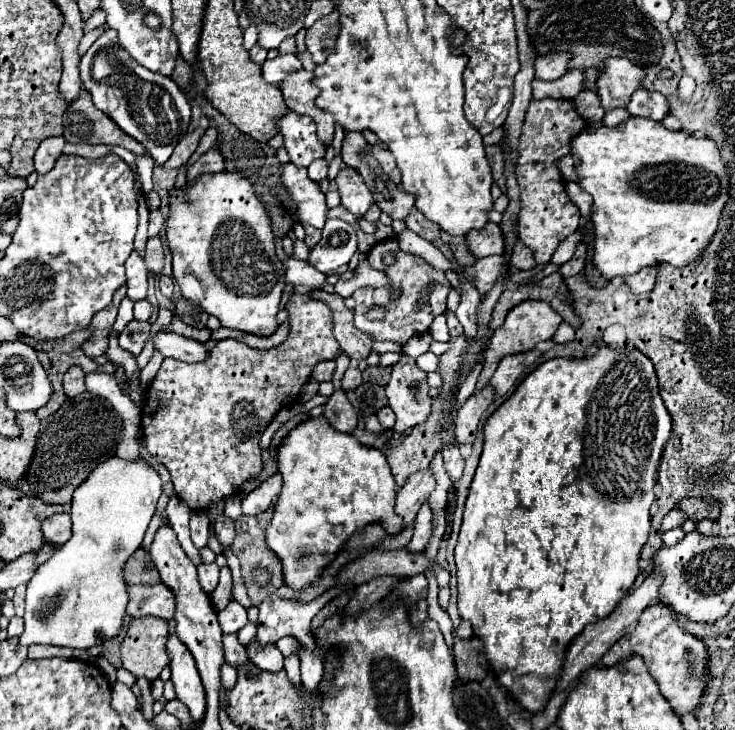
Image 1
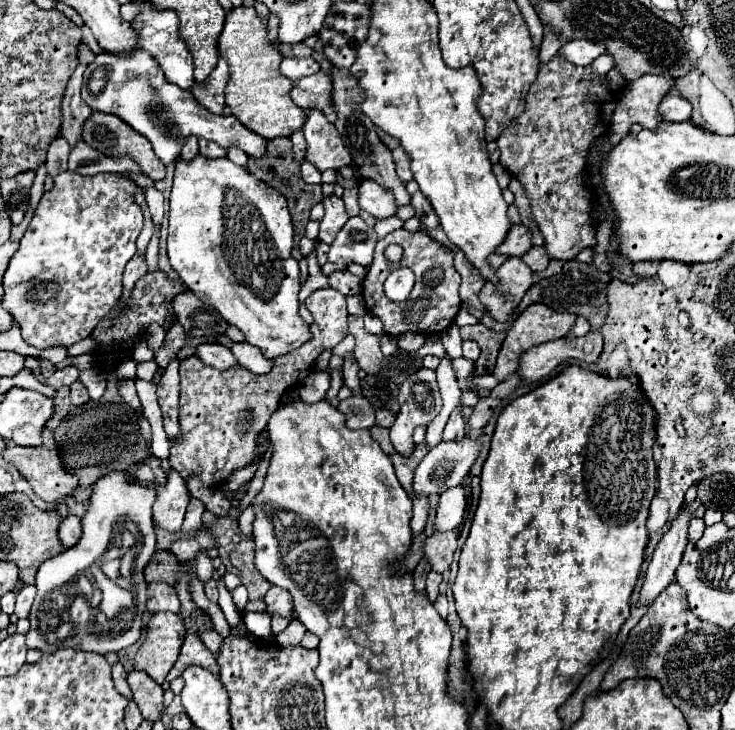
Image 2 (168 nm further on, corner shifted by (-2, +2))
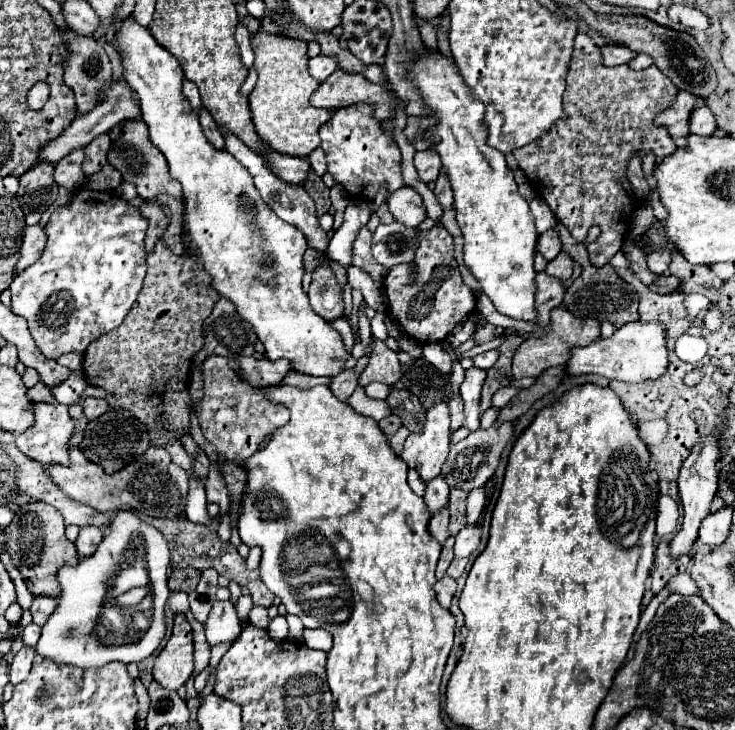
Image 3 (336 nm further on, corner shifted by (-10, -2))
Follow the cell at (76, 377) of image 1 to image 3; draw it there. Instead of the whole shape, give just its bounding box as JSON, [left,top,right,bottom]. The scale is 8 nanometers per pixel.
[82,397,108,421]

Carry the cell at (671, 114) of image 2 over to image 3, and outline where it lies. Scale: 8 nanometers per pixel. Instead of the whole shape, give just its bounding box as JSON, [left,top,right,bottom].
[690,107,718,137]

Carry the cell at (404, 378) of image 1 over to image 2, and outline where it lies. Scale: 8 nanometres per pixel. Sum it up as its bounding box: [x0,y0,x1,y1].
[390,367,442,455]

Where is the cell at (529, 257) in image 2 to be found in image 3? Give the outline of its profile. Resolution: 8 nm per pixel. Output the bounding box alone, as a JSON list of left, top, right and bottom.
[546,251,574,281]

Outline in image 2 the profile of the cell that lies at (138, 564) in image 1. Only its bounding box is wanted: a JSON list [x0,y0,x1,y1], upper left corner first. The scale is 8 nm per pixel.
[144,551,178,585]

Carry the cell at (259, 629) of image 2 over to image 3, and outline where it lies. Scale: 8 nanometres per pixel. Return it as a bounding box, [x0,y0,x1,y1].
[266,615,288,641]

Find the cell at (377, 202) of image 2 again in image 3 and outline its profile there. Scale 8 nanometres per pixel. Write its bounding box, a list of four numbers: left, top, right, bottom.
[386,187,426,227]

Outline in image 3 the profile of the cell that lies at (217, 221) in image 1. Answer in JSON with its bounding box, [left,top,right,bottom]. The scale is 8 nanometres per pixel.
[118,17,350,377]

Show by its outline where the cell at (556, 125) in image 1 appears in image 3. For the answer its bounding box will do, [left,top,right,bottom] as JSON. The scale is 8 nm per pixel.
[512,33,678,267]

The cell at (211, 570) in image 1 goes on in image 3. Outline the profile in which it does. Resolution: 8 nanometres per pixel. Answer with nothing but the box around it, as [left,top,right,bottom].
[206,601,241,645]

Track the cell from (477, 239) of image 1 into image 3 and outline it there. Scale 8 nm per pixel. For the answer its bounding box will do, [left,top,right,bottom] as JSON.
[538,229,562,261]

